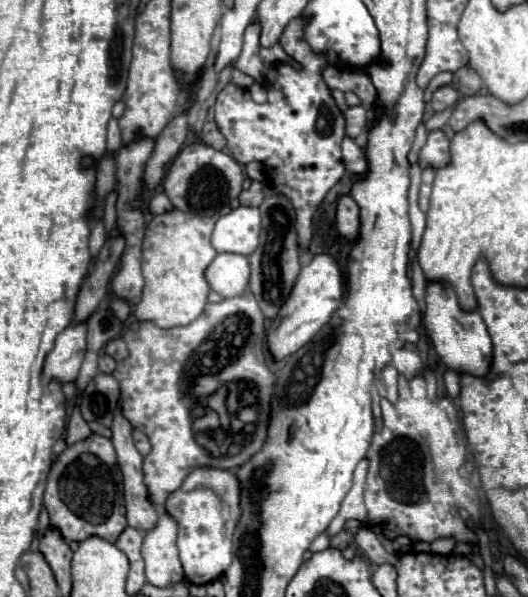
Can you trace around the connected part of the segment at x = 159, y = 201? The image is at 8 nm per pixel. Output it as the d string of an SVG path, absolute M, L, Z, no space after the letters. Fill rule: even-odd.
M157 193L149 201L149 211L155 213L155 215L165 213L165 211L171 211L171 209L173 209L173 205L171 205L171 201L169 201L169 197L165 193Z

